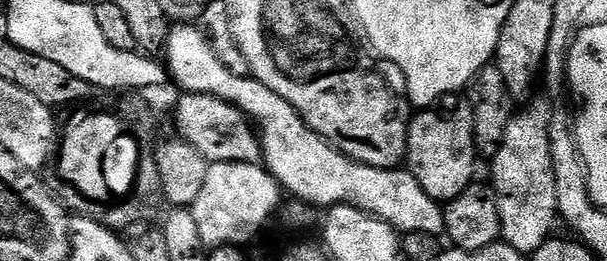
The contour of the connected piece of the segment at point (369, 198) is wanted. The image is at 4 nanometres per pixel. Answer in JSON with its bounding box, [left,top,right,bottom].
[164,24,446,235]

